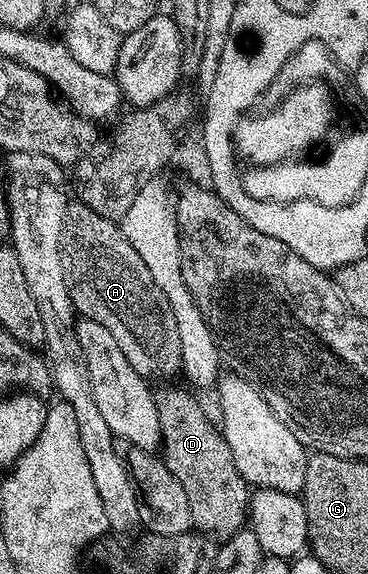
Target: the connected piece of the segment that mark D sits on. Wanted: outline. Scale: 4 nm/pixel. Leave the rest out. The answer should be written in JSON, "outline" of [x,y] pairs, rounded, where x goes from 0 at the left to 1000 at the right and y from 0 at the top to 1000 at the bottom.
{"outline":[[[448,667],[440,678],[418,676],[416,700],[421,716],[432,723],[432,744],[438,746],[438,772],[432,777],[432,794],[443,805],[443,815],[465,821],[476,834],[497,847],[497,855],[508,855],[508,883],[519,883],[519,904],[527,916],[549,930],[609,939],[639,932],[668,913],[677,868],[682,864],[679,847],[649,828],[649,821],[633,805],[628,779],[617,779],[611,756],[601,753],[587,739],[568,735],[568,726],[557,721],[557,713],[511,685],[511,676],[489,678],[481,671]]]}

